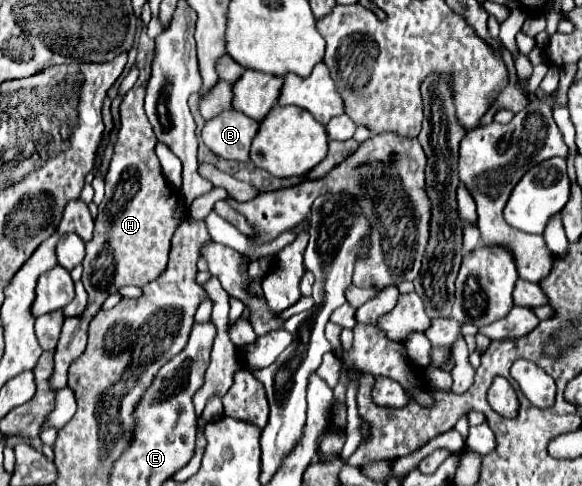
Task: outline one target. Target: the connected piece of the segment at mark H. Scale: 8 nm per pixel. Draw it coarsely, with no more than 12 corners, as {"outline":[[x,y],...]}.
{"outline":[[145,85],[119,105],[105,199],[50,379],[85,351],[87,325],[123,281],[167,267],[183,221],[147,121]]}

